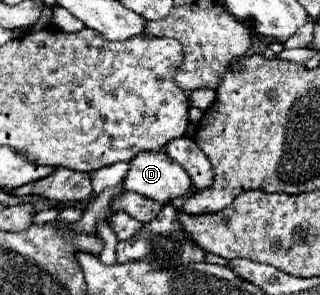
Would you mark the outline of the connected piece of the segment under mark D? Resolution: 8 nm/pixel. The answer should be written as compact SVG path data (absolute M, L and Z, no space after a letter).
M140 152L132 158L130 170L124 178L124 188L166 204L174 198L186 196L194 186L188 172L172 162L168 154Z

